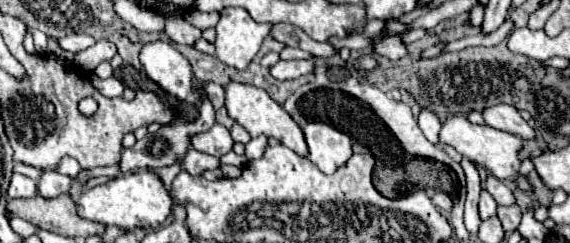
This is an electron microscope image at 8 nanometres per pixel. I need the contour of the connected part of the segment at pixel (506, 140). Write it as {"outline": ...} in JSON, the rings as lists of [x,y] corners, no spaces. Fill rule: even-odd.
{"outline":[[[452,116],[442,124],[442,132],[440,132],[440,142],[454,146],[464,158],[474,160],[478,164],[482,164],[488,172],[492,172],[496,178],[500,180],[508,180],[508,182],[516,182],[516,186],[524,192],[532,192],[532,184],[528,182],[528,178],[524,174],[520,174],[520,150],[522,150],[522,140],[514,134],[502,132],[502,130],[494,130],[492,126],[478,126],[472,124],[470,120],[466,120],[464,116]]]}

